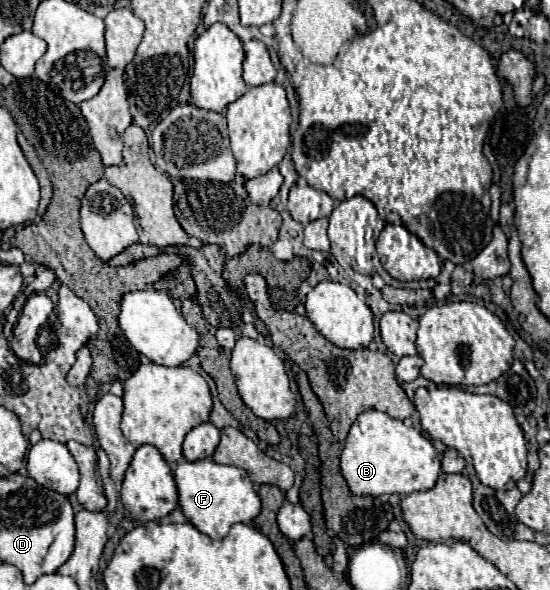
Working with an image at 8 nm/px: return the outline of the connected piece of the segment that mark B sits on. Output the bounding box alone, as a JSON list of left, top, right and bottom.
[340,411,440,495]

